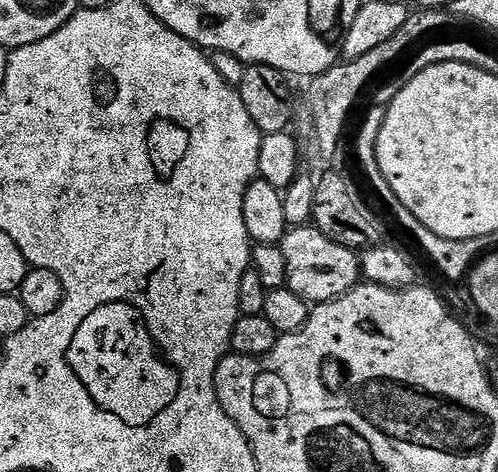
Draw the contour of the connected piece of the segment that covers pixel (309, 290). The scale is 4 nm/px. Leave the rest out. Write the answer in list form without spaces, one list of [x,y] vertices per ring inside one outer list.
[[[309,224],[287,229],[280,245],[284,260],[288,260],[288,289],[306,302],[331,302],[359,285],[362,278],[359,255],[328,240],[328,236],[324,236],[324,232],[320,232],[317,226]]]

